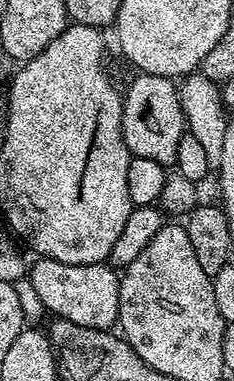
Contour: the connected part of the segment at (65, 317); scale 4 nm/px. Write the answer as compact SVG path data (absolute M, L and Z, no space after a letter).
M43 256L36 260L34 265L32 262L28 266L27 282L34 295L53 312L54 318L92 329L112 330L118 324L121 278L112 265L72 265Z

